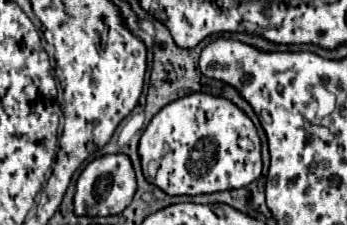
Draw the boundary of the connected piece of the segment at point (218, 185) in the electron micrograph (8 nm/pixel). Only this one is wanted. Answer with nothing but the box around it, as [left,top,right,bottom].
[139,92,263,196]

